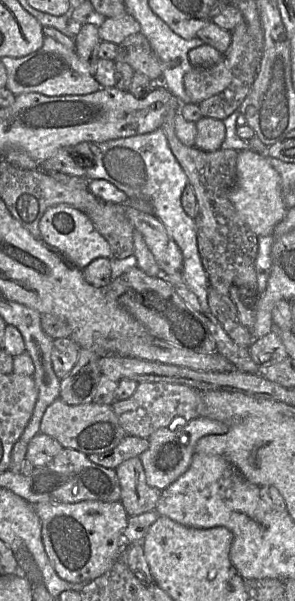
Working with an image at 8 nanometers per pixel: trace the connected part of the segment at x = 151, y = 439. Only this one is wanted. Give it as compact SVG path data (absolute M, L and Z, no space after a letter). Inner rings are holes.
M196 417L175 428L164 427L156 430L148 437L148 449L139 456L147 484L160 491L164 490L188 470L199 439L207 435L224 434L228 430L228 424L206 417Z

